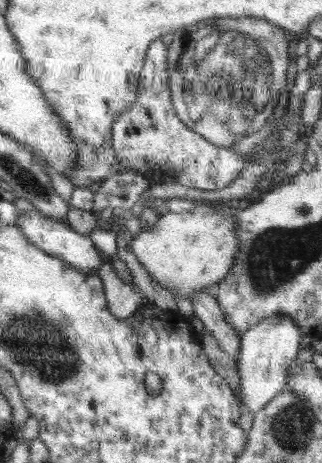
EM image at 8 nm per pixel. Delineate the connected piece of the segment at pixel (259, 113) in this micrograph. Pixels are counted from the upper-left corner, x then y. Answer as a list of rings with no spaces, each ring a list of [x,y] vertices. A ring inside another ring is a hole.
[[[243,16],[242,18],[215,18],[199,21],[192,25],[181,27],[173,32],[173,41],[170,43],[170,74],[169,79],[174,79],[174,83],[169,83],[170,91],[174,91],[174,107],[178,107],[178,115],[190,123],[190,128],[205,136],[210,143],[220,147],[232,148],[241,143],[244,137],[248,137],[266,125],[268,117],[274,115],[274,109],[278,105],[282,89],[288,85],[290,75],[290,46],[294,46],[295,37],[283,30],[282,27],[270,23],[270,21],[257,19],[256,17]]]

